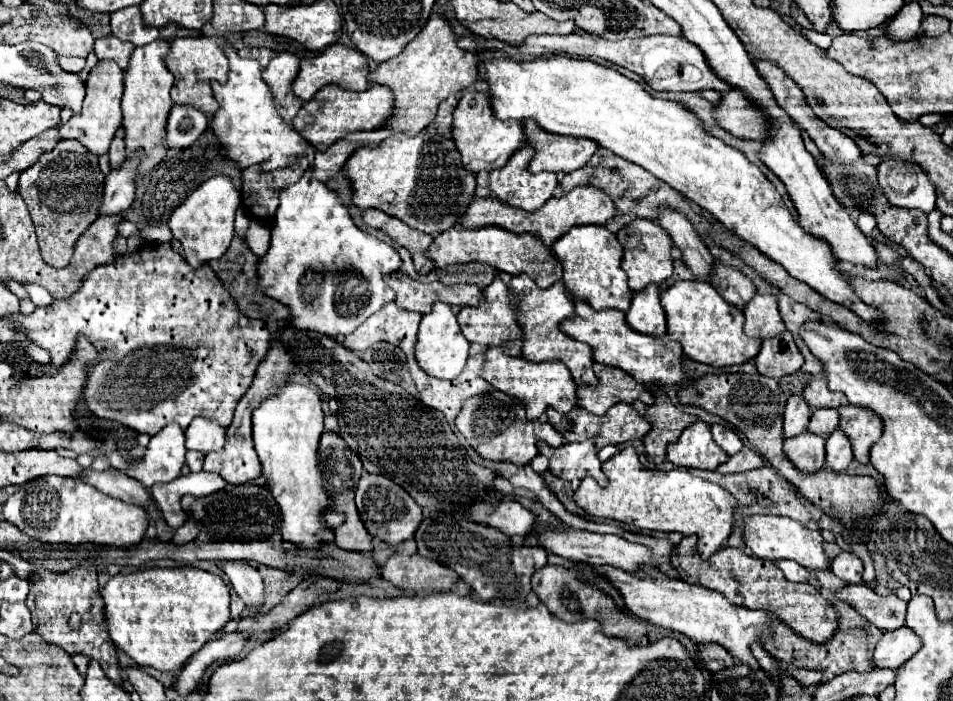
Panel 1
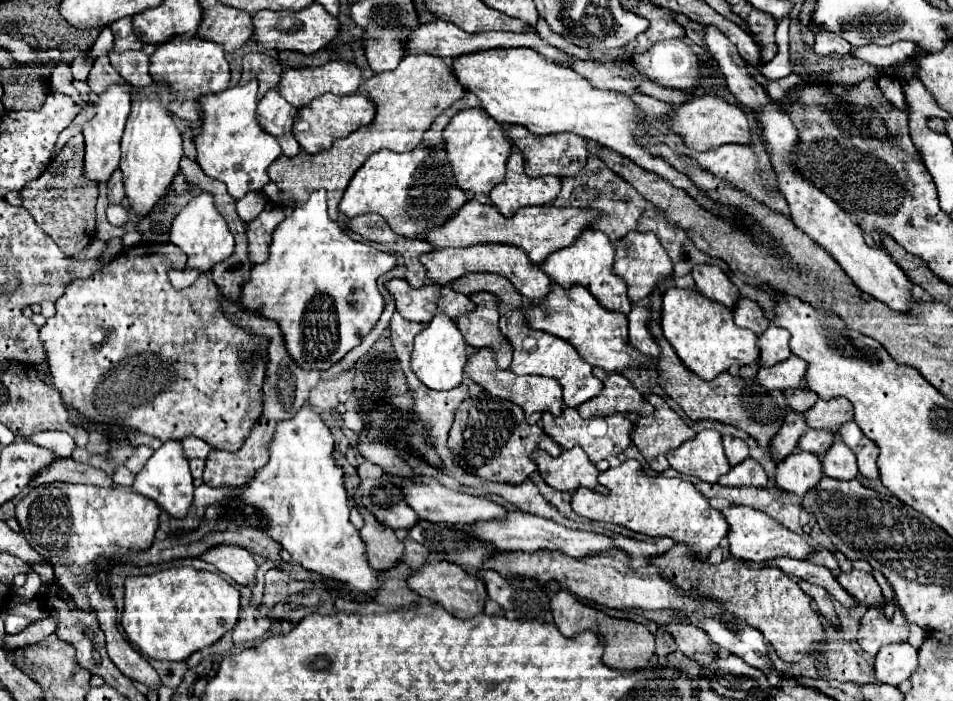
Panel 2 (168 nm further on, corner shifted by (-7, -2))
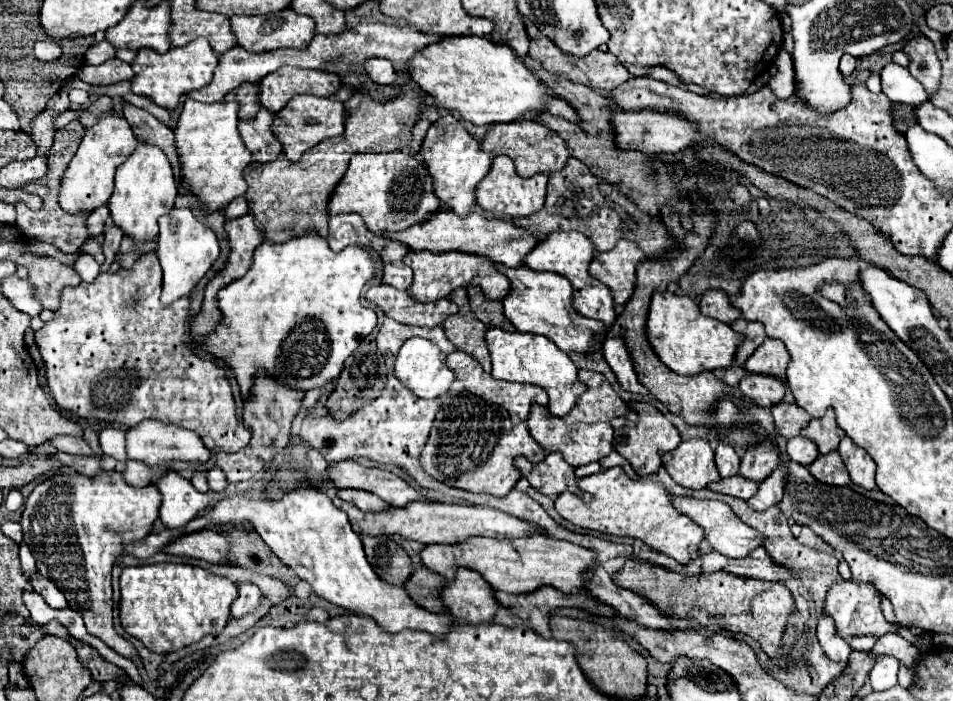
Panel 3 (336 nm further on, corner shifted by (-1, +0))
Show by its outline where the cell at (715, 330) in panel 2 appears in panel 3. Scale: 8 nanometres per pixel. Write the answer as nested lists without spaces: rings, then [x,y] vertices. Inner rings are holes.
[[[654,292],[646,324],[648,340],[656,356],[674,372],[684,376],[694,376],[704,370],[728,368],[734,364],[734,354],[742,342],[742,334],[734,332],[728,324],[716,318],[706,318],[698,304],[684,294],[674,292]]]

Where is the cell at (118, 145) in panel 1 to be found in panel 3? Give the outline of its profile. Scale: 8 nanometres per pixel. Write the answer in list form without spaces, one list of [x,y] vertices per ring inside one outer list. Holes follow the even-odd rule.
[[[102,206],[100,210],[94,210],[90,214],[90,218],[88,218],[88,232],[90,232],[90,236],[100,236],[104,232],[108,216],[110,216],[108,206]]]

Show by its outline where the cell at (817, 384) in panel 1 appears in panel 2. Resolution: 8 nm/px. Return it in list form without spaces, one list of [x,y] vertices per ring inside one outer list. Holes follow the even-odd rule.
[[[836,398],[836,400],[818,400],[814,408],[810,408],[806,414],[806,424],[808,428],[818,428],[818,430],[830,430],[832,434],[838,434],[840,426],[848,420],[852,420],[852,404],[846,398]]]

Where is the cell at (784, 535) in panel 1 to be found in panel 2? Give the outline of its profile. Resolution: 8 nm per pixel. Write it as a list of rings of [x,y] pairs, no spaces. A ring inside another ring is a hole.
[[[728,506],[722,508],[720,514],[726,518],[728,522],[728,536],[730,536],[730,554],[736,560],[746,560],[746,562],[768,562],[772,558],[778,556],[788,556],[788,558],[796,558],[796,560],[806,560],[808,554],[812,554],[810,544],[796,532],[788,532],[788,528],[780,528],[780,524],[776,524],[774,520],[768,520],[768,516],[764,516],[764,512],[758,512],[754,508],[748,506]]]

